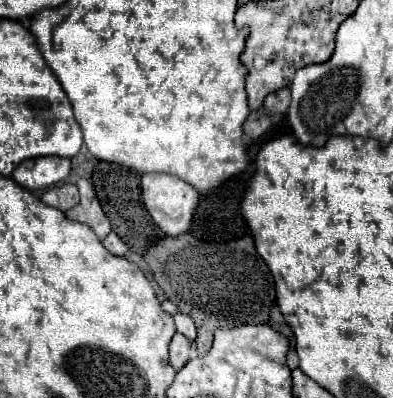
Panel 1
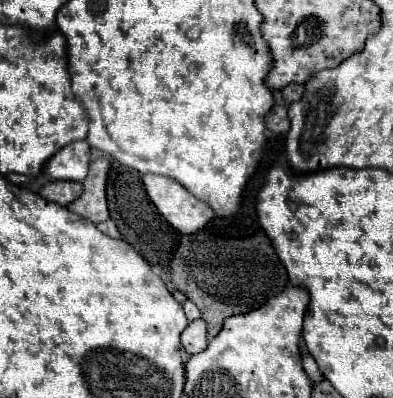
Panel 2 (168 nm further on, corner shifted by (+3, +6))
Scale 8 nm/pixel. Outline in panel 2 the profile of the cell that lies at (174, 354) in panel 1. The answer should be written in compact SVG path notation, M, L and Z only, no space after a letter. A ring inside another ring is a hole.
M198 318L188 324L188 328L182 332L182 346L188 354L198 354L206 350L208 346L208 322L204 318Z

